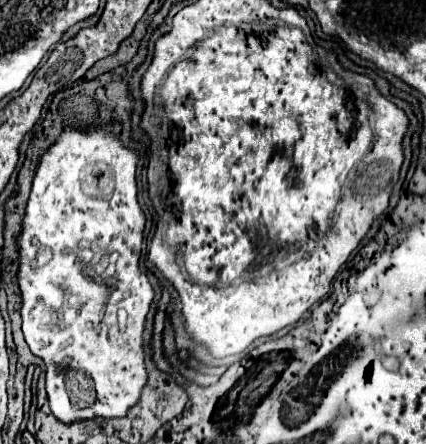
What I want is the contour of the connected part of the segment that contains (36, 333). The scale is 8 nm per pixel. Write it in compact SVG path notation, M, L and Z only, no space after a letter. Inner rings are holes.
M115 124L97 130L71 130L57 138L57 142L43 154L37 168L23 232L17 242L21 252L19 286L23 296L23 334L31 352L45 360L51 412L67 424L95 416L125 416L129 406L139 400L141 388L147 382L141 334L153 300L153 288L139 270L145 216L137 202L137 154L119 144L119 132L121 126ZM91 252L99 256L93 258L93 262L83 262Z

